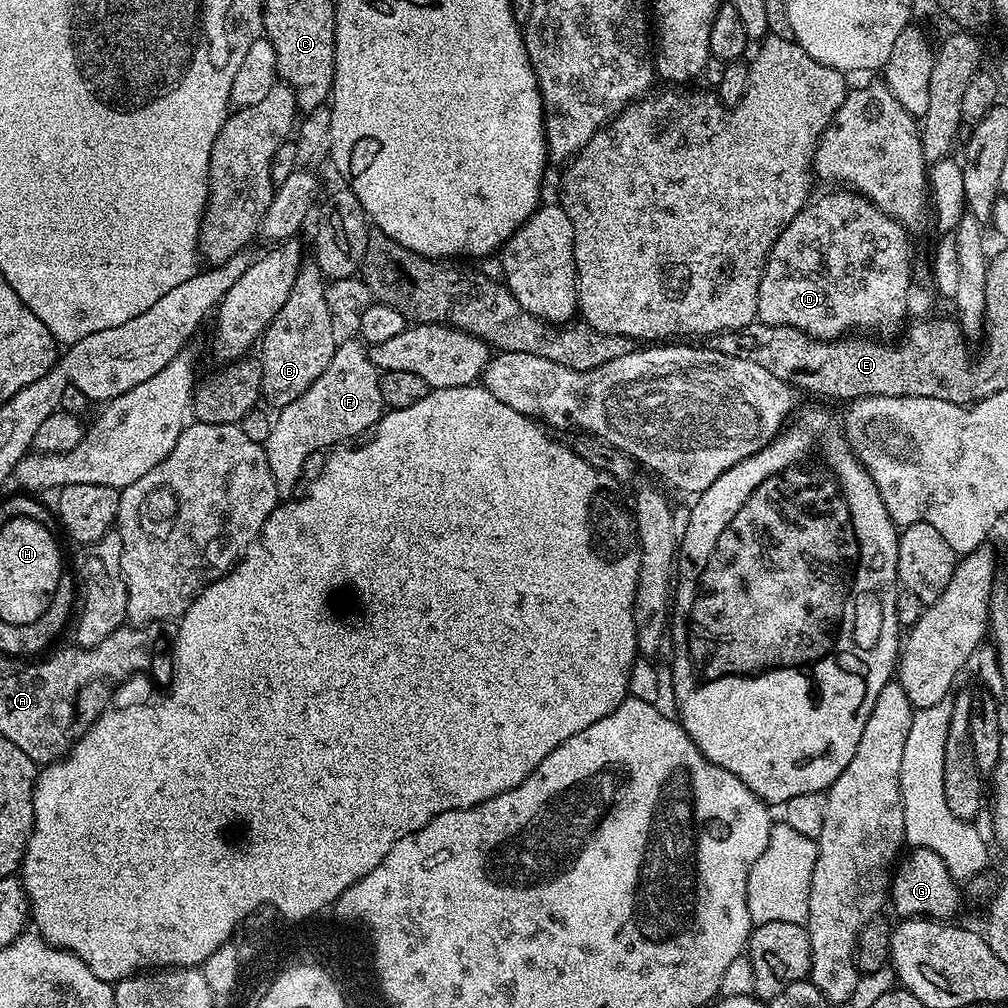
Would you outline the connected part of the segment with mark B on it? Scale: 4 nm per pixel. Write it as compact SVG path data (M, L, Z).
M314 262L301 264L298 278L294 278L294 290L290 298L268 323L268 329L258 341L258 366L262 370L263 403L273 404L273 409L284 408L290 402L302 398L310 386L330 366L330 358L336 353L337 340L331 325L332 310L325 292L326 278Z

